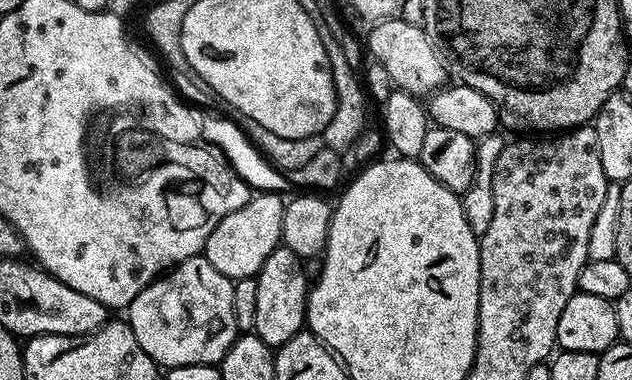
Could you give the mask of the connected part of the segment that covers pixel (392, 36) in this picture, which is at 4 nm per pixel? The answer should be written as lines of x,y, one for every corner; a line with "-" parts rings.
397,17
373,22
371,27
368,51
375,62
384,66
393,88
417,97
428,97
445,86
450,75
449,68
440,60
441,52
437,44
424,32
423,26
416,24
415,27
414,24
407,23
404,17

